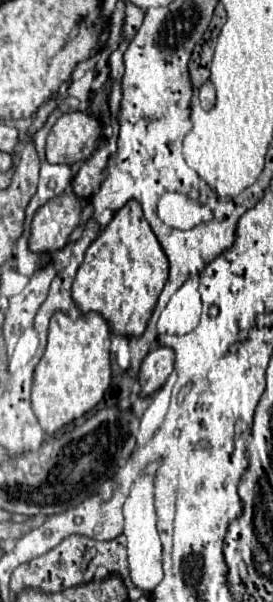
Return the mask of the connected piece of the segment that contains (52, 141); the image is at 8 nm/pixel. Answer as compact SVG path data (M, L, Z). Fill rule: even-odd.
M85 112L63 114L47 136L47 162L71 164L89 158L99 138L99 122Z

